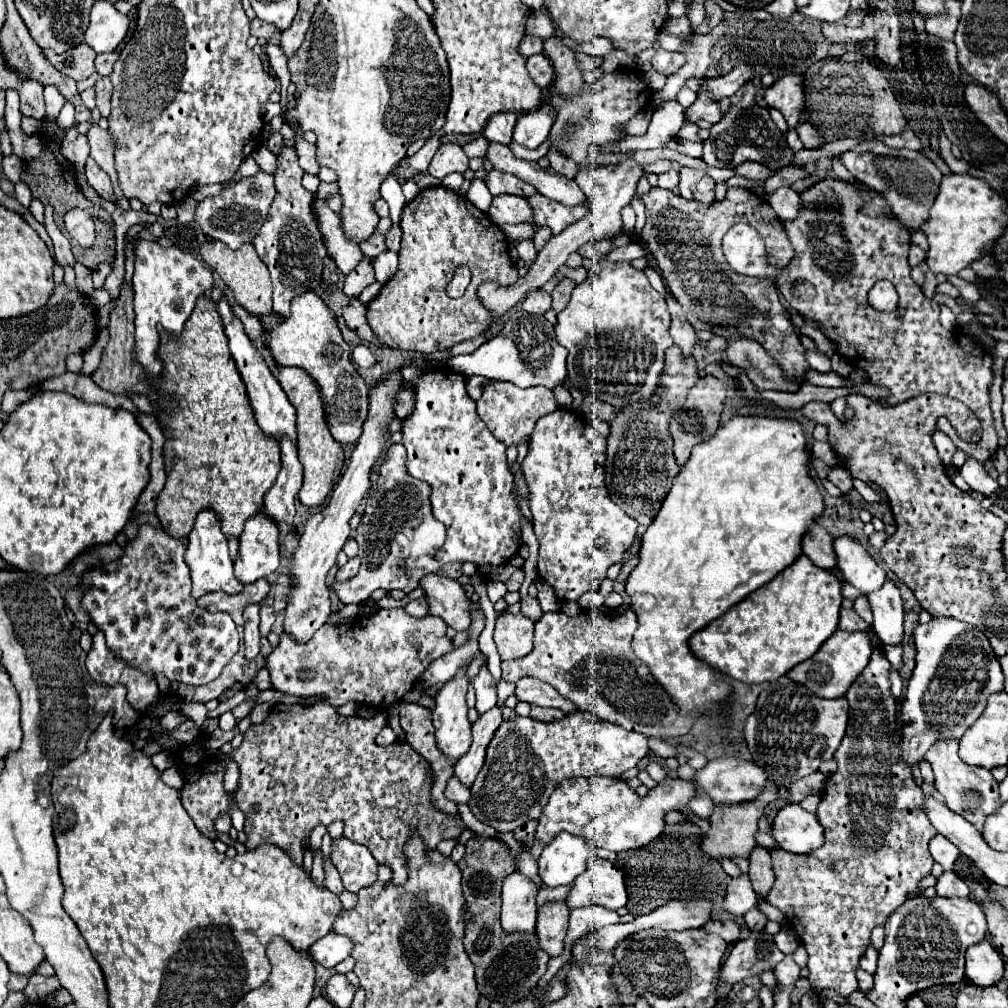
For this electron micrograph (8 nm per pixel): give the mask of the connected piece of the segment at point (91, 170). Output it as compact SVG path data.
M92 157L86 161L86 179L88 179L88 185L94 191L98 191L100 197L116 203L116 195L114 195L114 187L112 187L110 177L96 165L96 161Z

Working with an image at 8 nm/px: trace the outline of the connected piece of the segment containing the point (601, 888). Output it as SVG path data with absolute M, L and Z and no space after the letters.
M600 857L590 859L588 869L576 877L572 883L572 891L566 899L570 909L602 905L606 909L626 907L628 893L624 883L624 871L618 863L606 861Z

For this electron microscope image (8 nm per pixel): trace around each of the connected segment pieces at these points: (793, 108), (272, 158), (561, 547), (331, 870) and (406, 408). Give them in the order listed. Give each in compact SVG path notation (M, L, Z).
M790 73L790 75L778 77L778 79L766 89L766 101L768 101L770 107L778 109L778 111L786 117L788 127L794 129L794 127L800 123L800 113L804 111L804 75Z
M258 145L258 149L254 149L252 157L254 157L256 165L260 167L260 171L274 173L274 169L276 169L276 155L266 145Z
M558 409L554 413L548 413L546 417L540 417L540 421L536 423L534 427L534 433L530 435L530 445L528 445L528 455L524 457L522 461L522 473L524 473L524 479L528 483L528 489L530 489L530 511L532 511L532 525L534 525L534 533L536 533L536 539L540 543L540 549L538 549L538 575L550 583L554 587L554 595L560 599L560 601L576 601L582 593L590 591L590 589L598 589L600 583L606 579L606 571L610 565L622 561L624 553L630 549L630 545L634 543L634 537L636 537L636 527L638 523L628 517L616 503L612 503L610 495L608 495L608 489L604 485L604 461L606 461L606 439L592 427L592 425L586 425L586 423L580 423L570 411L564 411L564 409Z
M324 859L324 887L336 895L344 889L342 881L340 881L340 873L332 865L332 861L328 861L328 859Z
M411 387L402 388L396 395L394 410L397 418L404 419L414 410L414 391Z

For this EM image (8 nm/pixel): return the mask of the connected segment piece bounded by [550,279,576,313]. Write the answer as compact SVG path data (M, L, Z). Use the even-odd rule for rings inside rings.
M562 279L562 281L554 287L554 291L552 291L550 295L552 295L552 309L554 309L556 313L560 313L560 311L566 307L566 303L570 301L570 293L572 293L574 287L576 287L576 283L570 281L570 279Z

